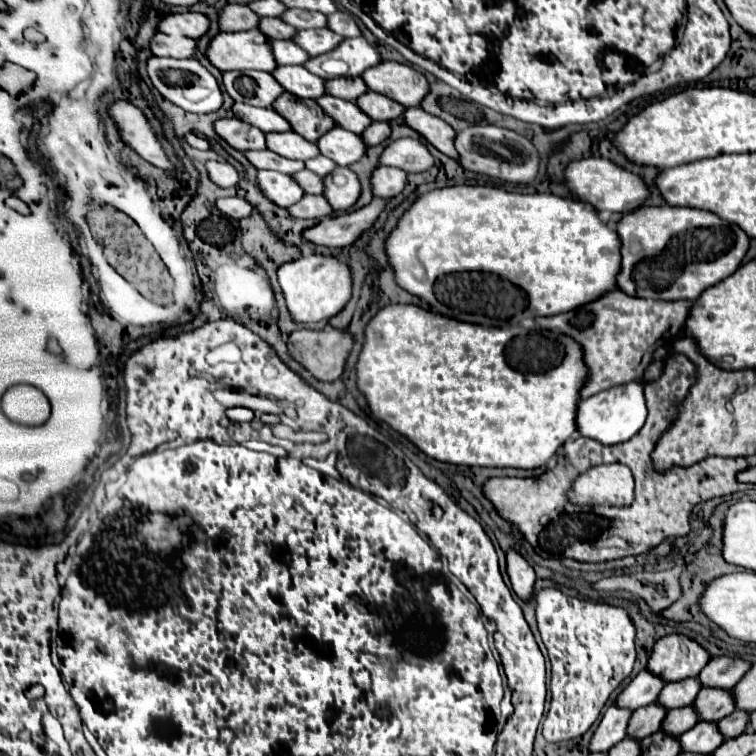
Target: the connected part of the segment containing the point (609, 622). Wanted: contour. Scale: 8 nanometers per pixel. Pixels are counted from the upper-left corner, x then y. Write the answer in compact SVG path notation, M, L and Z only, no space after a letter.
M556 587L536 593L534 599L538 629L552 665L552 681L549 684L552 701L542 735L552 743L568 741L590 729L606 699L614 689L618 689L622 679L630 675L636 659L636 629L622 607L566 597Z

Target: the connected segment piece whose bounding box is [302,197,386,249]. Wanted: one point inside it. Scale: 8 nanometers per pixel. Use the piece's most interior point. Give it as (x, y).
(342, 230)

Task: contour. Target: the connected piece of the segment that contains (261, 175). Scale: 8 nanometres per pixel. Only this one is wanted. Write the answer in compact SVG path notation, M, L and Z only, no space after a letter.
M258 171L256 187L260 189L260 193L264 193L264 197L268 197L268 201L284 209L300 201L304 195L304 191L298 187L298 183L292 177L276 171Z

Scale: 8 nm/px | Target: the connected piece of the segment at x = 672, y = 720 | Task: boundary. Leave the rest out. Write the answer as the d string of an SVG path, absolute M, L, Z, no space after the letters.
M688 705L688 707L672 709L666 713L666 717L662 721L662 731L672 737L680 737L688 729L692 729L696 723L698 723L698 717L696 717L692 705Z

